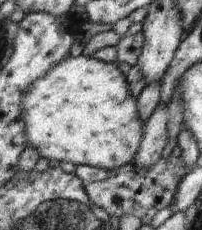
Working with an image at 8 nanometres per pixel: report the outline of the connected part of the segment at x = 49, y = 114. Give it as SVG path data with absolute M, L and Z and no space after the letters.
M85 55L67 57L65 61L61 61L61 65L51 69L43 79L39 79L31 87L31 91L23 99L23 109L27 113L25 123L27 123L29 147L35 147L47 161L51 159L69 161L75 167L89 165L103 171L121 169L135 161L145 121L139 115L137 99L131 95L127 87L127 77L119 73L115 63L113 65L103 63L95 57Z

